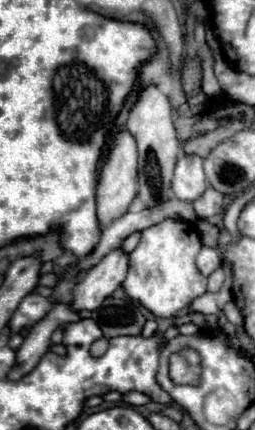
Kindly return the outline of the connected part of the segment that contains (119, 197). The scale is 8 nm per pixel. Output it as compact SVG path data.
M123 131L115 137L115 145L111 147L107 161L101 169L99 185L97 185L97 219L99 223L109 223L113 219L119 219L129 211L129 205L133 203L137 195L137 145L135 139Z

